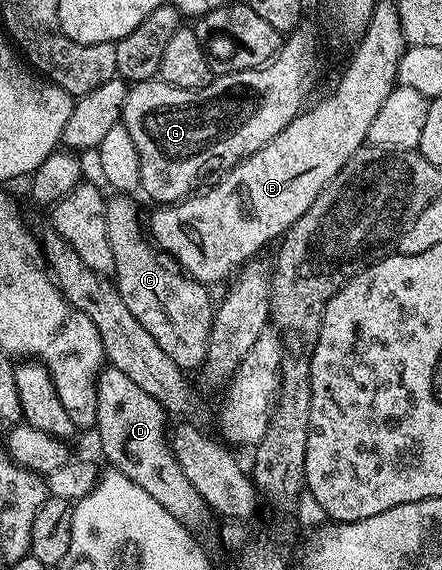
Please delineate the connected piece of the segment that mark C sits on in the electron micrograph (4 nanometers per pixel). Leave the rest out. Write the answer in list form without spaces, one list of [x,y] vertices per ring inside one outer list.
[[[113,195],[105,202],[105,218],[107,219],[107,239],[111,243],[111,255],[115,255],[115,271],[112,280],[115,282],[123,302],[135,319],[147,329],[148,334],[159,343],[163,349],[184,371],[197,371],[205,364],[209,332],[213,326],[215,301],[209,298],[210,290],[200,281],[194,280],[183,272],[180,265],[169,256],[161,252],[147,236],[143,228],[143,213],[137,210],[137,205],[129,195]]]

